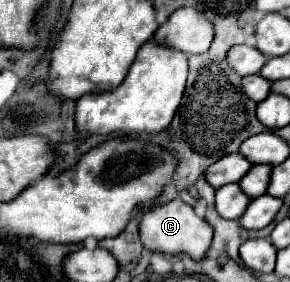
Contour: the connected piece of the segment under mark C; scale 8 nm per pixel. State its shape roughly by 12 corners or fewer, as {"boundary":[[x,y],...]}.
{"boundary":[[181,199],[141,215],[149,251],[201,259],[213,229]]}

